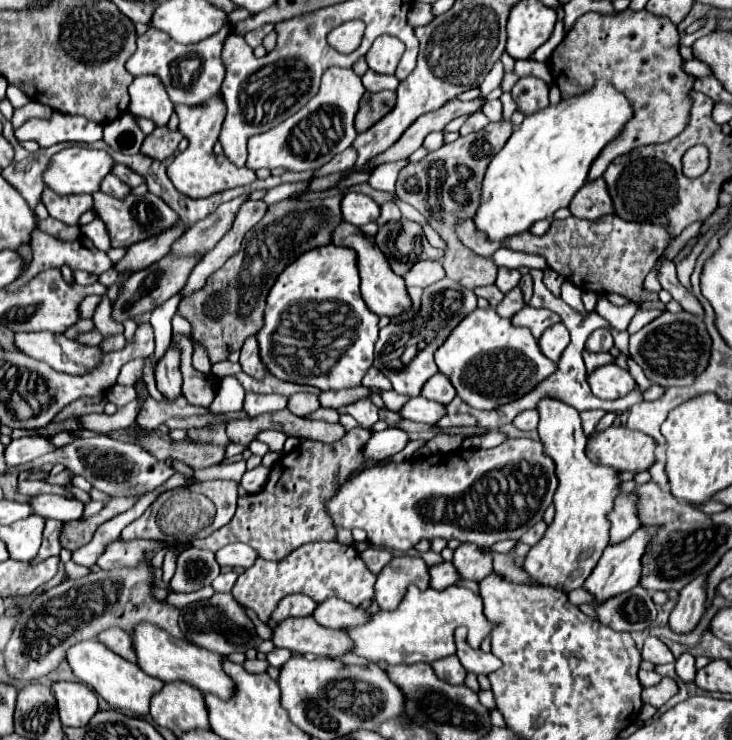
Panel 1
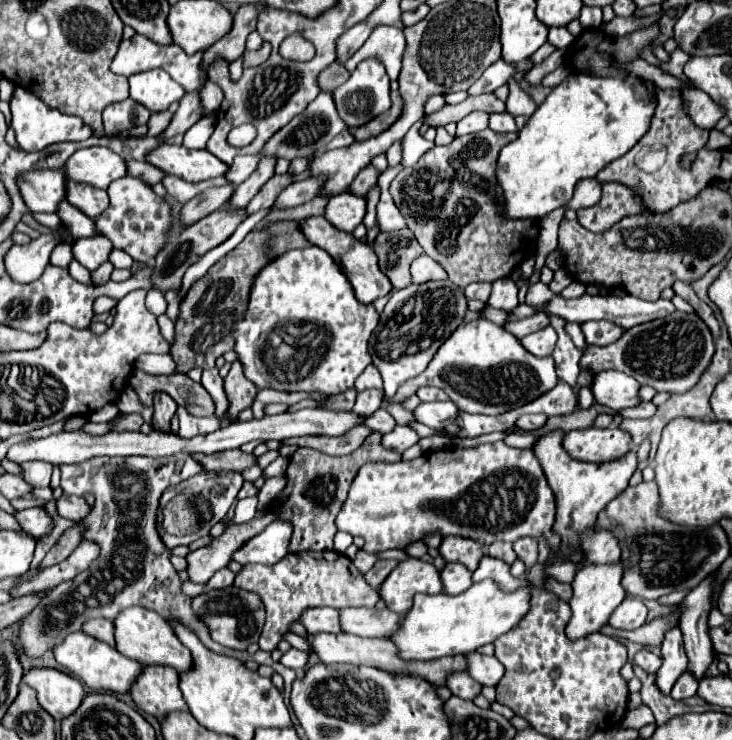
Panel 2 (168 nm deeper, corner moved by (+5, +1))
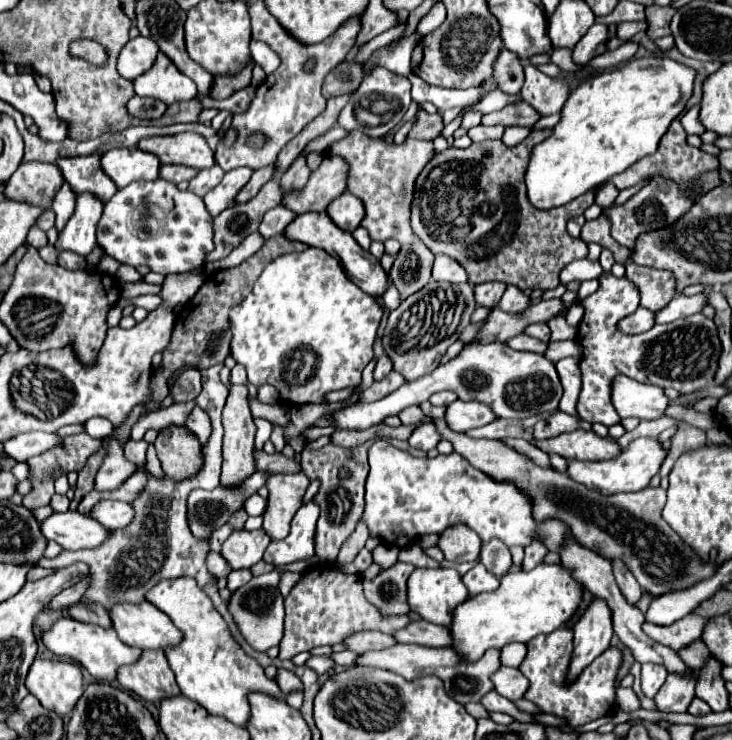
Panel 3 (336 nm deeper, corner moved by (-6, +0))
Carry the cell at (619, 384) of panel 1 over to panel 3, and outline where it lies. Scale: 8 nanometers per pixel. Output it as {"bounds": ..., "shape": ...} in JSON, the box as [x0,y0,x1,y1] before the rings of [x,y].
{"bounds":[611,375,669,419],"shape":[[[627,375],[615,377],[611,385],[613,405],[619,417],[637,417],[637,419],[659,419],[669,399],[665,397],[663,389],[647,383],[639,383]]]}

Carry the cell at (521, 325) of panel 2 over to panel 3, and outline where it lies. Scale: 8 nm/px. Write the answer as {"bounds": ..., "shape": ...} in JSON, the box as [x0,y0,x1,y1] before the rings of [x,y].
{"bounds":[525,323,551,341],"shape":[[[535,323],[535,325],[529,325],[529,327],[525,329],[525,333],[531,335],[531,337],[537,337],[537,339],[541,339],[541,341],[549,341],[551,329],[547,327],[547,323]]]}

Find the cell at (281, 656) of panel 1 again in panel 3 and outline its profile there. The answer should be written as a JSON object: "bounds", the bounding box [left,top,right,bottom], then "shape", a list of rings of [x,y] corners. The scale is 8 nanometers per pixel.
{"bounds":[307,657,333,675],"shape":[[[311,657],[307,661],[307,667],[311,667],[317,675],[323,675],[333,667],[333,661],[331,661],[331,657]]]}

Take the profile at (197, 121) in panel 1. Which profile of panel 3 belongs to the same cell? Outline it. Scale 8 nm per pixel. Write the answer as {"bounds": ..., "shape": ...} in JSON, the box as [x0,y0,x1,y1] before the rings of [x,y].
{"bounds":[137,133,215,169],"shape":[[[177,133],[167,137],[147,137],[137,145],[141,151],[153,153],[161,163],[185,165],[193,169],[211,169],[215,165],[213,151],[197,133]]]}

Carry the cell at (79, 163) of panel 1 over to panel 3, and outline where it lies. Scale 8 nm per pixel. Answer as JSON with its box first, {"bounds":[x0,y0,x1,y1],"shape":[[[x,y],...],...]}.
{"bounds":[101,147,159,189],"shape":[[[115,147],[101,155],[101,167],[105,175],[123,189],[131,181],[157,179],[159,159],[137,147]]]}

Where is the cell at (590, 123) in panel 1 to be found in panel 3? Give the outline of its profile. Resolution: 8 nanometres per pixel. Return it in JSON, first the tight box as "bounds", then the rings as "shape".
{"bounds":[525,57,695,209],"shape":[[[663,57],[631,59],[619,69],[601,71],[583,81],[567,97],[559,123],[551,129],[551,135],[533,147],[529,165],[525,171],[525,185],[529,201],[535,209],[551,209],[573,201],[575,197],[595,189],[599,183],[609,181],[613,175],[625,171],[635,161],[657,151],[659,139],[665,135],[669,123],[683,113],[687,99],[693,93],[695,71]]]}

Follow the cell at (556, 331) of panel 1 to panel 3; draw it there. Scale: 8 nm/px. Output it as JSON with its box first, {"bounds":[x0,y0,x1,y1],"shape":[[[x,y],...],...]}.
{"bounds":[507,333,549,353],"shape":[[[521,333],[519,337],[513,337],[513,339],[509,339],[509,341],[507,341],[507,345],[509,345],[511,349],[517,349],[517,351],[533,351],[533,353],[545,353],[549,343],[543,343],[543,341],[535,339],[535,337],[529,337],[529,335]]]}

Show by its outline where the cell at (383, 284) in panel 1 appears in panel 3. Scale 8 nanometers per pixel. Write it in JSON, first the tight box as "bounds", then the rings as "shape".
{"bounds":[285,213,389,297],"shape":[[[301,213],[297,215],[295,221],[291,221],[285,229],[285,235],[291,237],[293,241],[301,241],[301,243],[307,243],[311,247],[319,247],[319,249],[325,249],[329,255],[337,255],[347,277],[363,291],[367,291],[371,297],[381,297],[387,287],[389,287],[389,275],[385,273],[385,269],[381,267],[379,259],[375,255],[371,255],[369,251],[361,249],[361,245],[353,239],[351,233],[339,229],[337,225],[333,225],[331,217],[327,217],[327,213]]]}

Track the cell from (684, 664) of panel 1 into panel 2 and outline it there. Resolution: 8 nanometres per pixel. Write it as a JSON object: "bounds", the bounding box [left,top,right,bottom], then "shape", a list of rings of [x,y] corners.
{"bounds":[670,674,698,700],"shape":[[[684,674],[684,676],[680,676],[680,682],[674,684],[670,696],[672,696],[674,700],[686,700],[686,698],[692,698],[692,696],[696,694],[696,690],[698,690],[696,680],[692,680],[692,676]]]}

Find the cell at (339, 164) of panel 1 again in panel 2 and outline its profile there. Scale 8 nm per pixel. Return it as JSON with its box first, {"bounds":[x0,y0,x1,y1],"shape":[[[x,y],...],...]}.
{"bounds":[272,178,324,210],"shape":[[[306,178],[306,180],[294,182],[284,192],[280,192],[272,210],[286,210],[286,208],[306,204],[308,200],[312,200],[318,194],[318,188],[320,188],[322,182],[324,182],[324,178]]]}

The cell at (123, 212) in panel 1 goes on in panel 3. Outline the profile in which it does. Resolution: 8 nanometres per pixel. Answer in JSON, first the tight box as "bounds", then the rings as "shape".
{"bounds":[57,155,117,203],"shape":[[[99,155],[61,157],[57,161],[57,165],[75,195],[95,193],[95,197],[99,197],[99,201],[107,203],[117,193],[115,183],[105,177],[105,173],[99,165]]]}

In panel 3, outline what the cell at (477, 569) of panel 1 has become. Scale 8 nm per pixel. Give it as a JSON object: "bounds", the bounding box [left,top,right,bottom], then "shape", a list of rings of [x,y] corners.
{"bounds":[439,525,481,563],"shape":[[[455,525],[441,533],[439,547],[445,553],[447,561],[467,563],[467,561],[477,561],[481,551],[481,539],[473,529],[465,525]]]}

